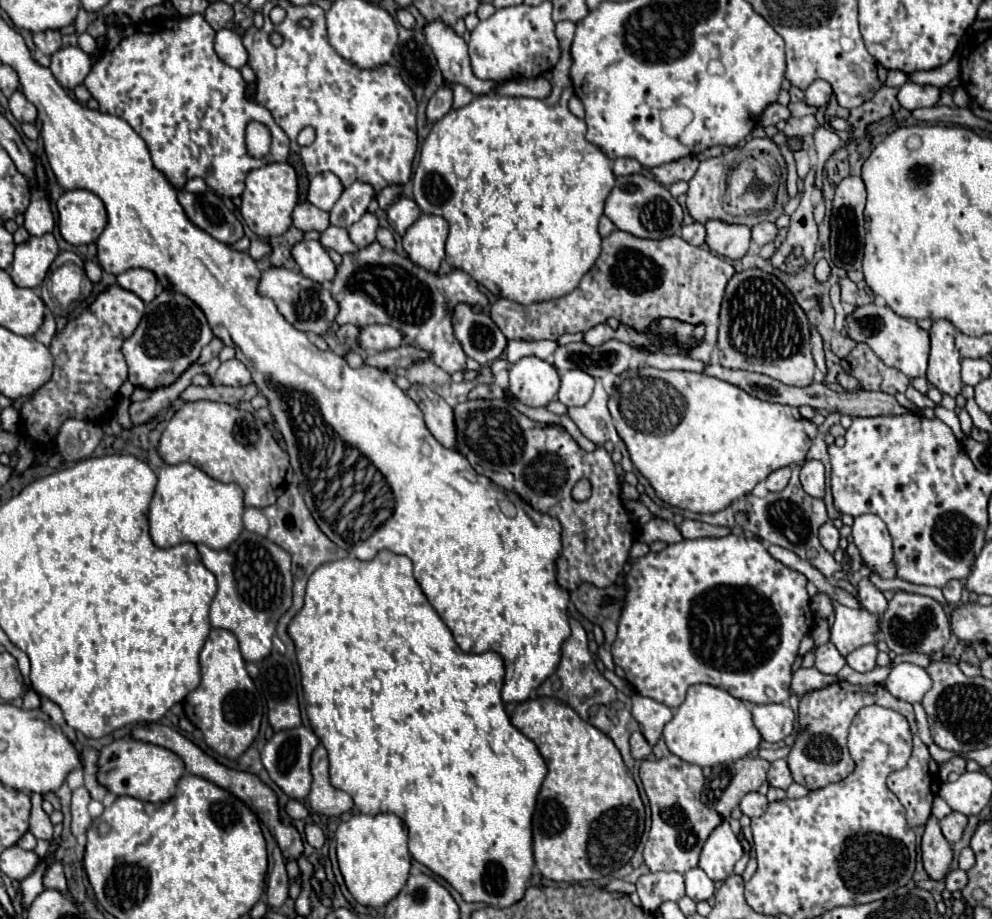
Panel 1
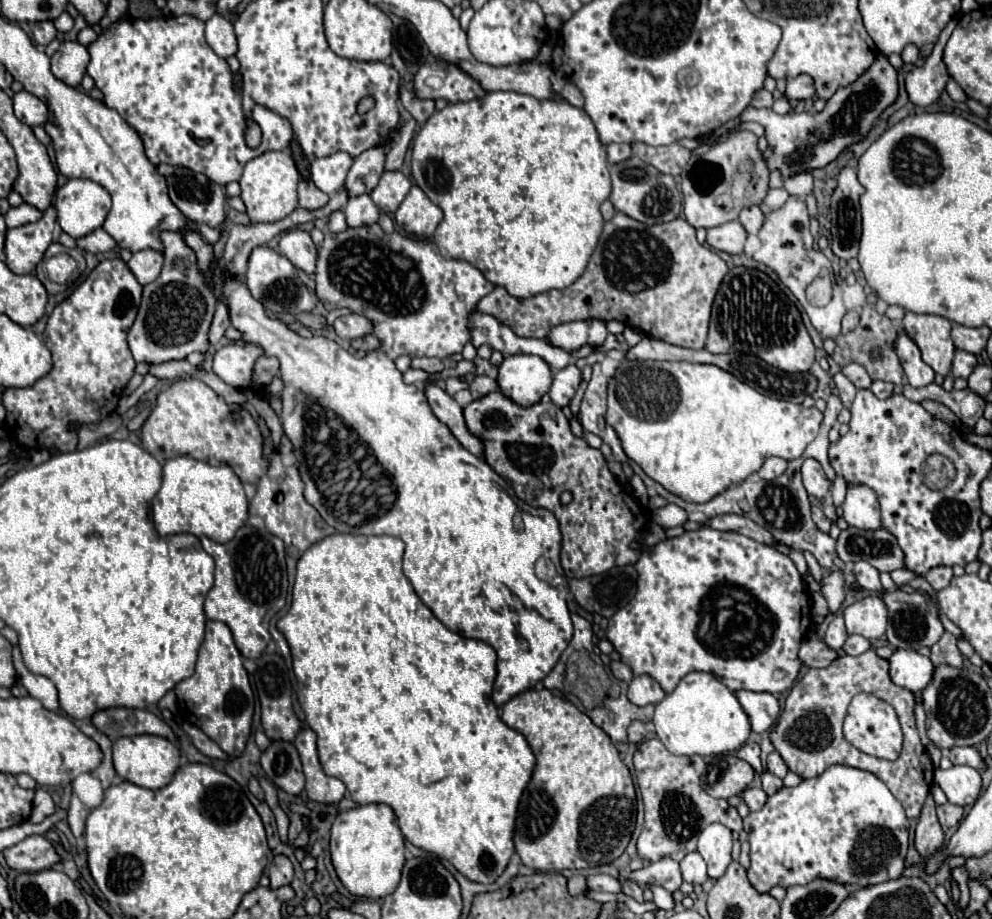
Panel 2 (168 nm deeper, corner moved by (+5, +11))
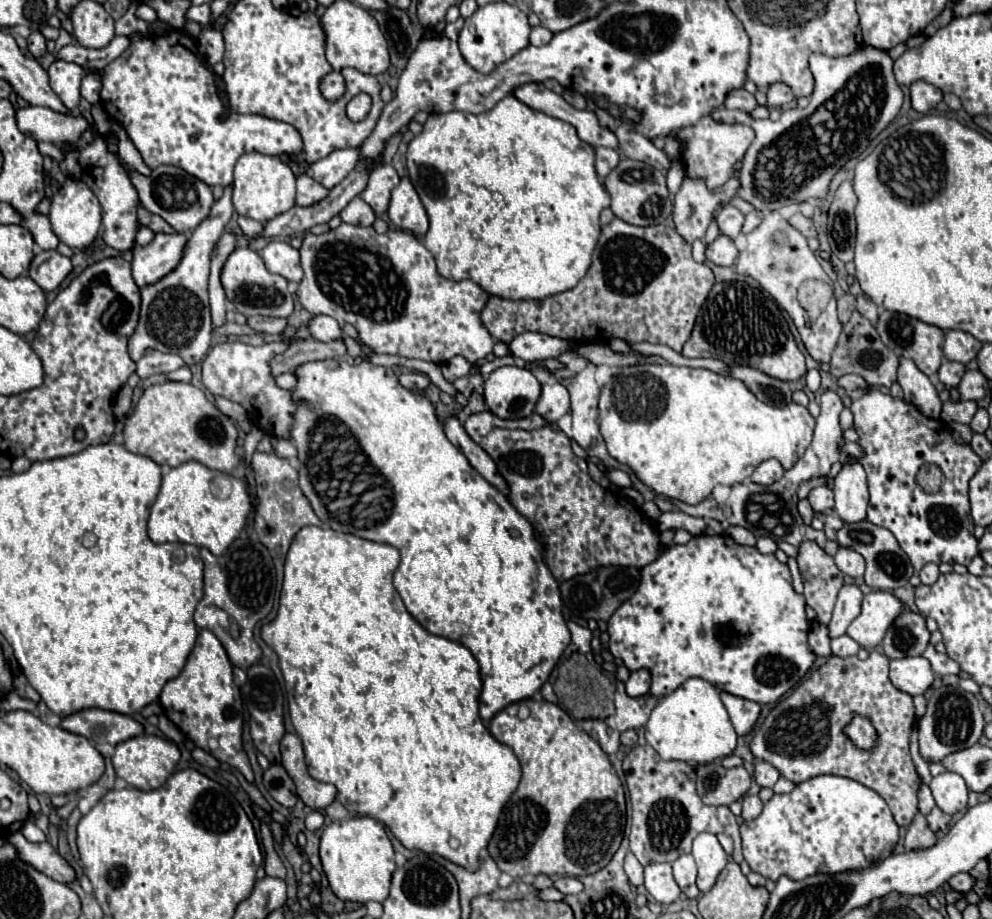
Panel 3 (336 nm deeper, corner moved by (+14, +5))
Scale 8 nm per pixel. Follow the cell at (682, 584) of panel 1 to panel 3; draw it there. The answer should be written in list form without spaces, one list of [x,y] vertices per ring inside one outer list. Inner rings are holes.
[[[694,535],[686,545],[672,545],[672,547],[666,547],[662,551],[662,555],[648,563],[646,567],[640,569],[642,573],[642,581],[634,593],[634,597],[630,597],[630,601],[624,601],[614,617],[610,617],[608,621],[608,635],[610,635],[610,653],[614,657],[620,657],[626,665],[628,671],[638,671],[638,669],[646,669],[650,671],[652,675],[652,687],[650,687],[650,693],[654,697],[666,697],[670,695],[674,689],[678,689],[686,679],[690,677],[700,677],[708,683],[712,683],[718,691],[726,691],[726,693],[732,693],[732,695],[738,695],[742,699],[748,699],[748,701],[756,701],[756,703],[774,703],[778,701],[784,693],[788,693],[804,675],[806,671],[810,669],[810,665],[814,663],[814,655],[808,651],[808,643],[806,643],[806,637],[808,637],[808,629],[810,629],[810,623],[806,619],[806,601],[804,601],[804,595],[798,595],[792,587],[792,577],[790,577],[790,569],[788,565],[780,563],[774,555],[762,555],[756,547],[744,547],[744,545],[738,545],[734,543],[732,537],[728,535]]]

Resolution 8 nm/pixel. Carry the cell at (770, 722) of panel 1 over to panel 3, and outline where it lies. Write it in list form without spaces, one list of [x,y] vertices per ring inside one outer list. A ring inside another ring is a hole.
[[[722,693],[720,697],[722,697],[722,703],[730,715],[730,721],[734,725],[736,733],[748,735],[760,717],[760,705],[754,701],[730,695],[730,693]]]

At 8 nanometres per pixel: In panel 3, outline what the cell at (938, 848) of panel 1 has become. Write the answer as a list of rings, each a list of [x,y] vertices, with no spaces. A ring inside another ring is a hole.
[[[918,813],[912,819],[912,825],[908,827],[908,833],[906,833],[906,839],[904,839],[906,851],[910,851],[910,849],[928,849],[934,843],[936,843],[936,835],[928,827],[926,817],[922,813]]]

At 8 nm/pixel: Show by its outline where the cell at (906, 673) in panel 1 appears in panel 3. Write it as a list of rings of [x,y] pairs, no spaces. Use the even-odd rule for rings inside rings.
[[[902,657],[890,661],[890,681],[908,695],[920,695],[932,685],[934,673],[924,657]]]

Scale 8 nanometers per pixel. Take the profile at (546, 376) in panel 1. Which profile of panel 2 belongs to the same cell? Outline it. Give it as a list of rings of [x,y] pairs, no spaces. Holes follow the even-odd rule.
[[[509,355],[499,365],[499,391],[521,407],[531,407],[551,387],[551,369],[537,355]]]

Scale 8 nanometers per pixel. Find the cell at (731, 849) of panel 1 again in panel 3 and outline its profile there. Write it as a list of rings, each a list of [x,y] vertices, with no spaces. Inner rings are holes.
[[[700,833],[694,839],[694,847],[692,847],[692,857],[696,859],[698,865],[698,889],[702,893],[710,891],[712,885],[716,883],[720,871],[726,867],[726,853],[722,849],[722,845],[718,843],[714,833]]]

